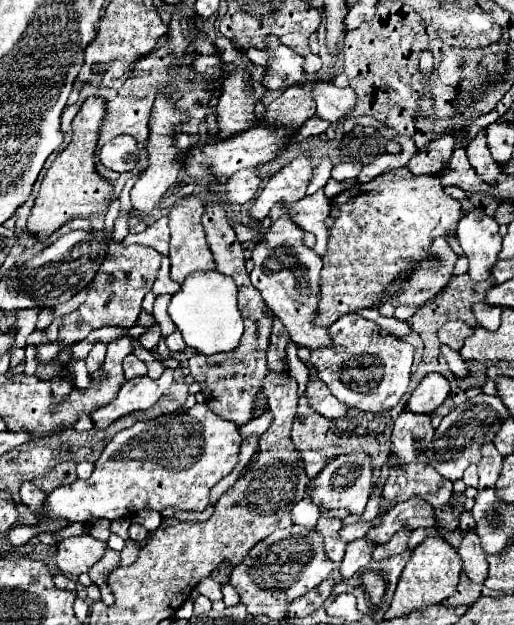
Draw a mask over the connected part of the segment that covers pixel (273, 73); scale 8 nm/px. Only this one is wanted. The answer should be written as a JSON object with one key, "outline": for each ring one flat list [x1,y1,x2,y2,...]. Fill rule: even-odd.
{"outline":[[269,37,267,41,267,53,271,55,271,59,263,85,267,89,287,89,293,85,301,85,305,81,303,57,297,55,293,49,281,45,277,37]]}

